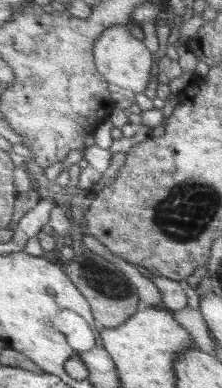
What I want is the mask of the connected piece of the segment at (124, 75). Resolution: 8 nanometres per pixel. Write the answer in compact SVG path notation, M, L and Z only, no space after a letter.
M116 24L104 30L94 42L94 57L98 71L108 79L109 83L131 90L135 94L142 93L142 90L146 88L154 60L148 48L128 32L126 24L120 24L120 26Z

